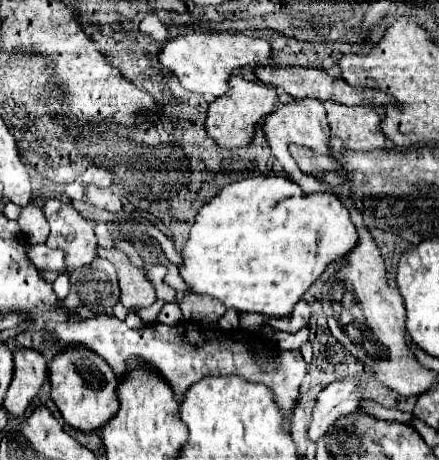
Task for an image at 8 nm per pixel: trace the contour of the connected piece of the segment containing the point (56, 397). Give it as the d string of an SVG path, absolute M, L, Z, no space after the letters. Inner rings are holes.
M75 348L51 360L49 382L51 382L51 398L59 408L63 420L85 434L99 432L119 410L119 396L117 396L119 380L115 380L115 374L111 372L111 368L107 368L107 362L99 360L99 356L95 356L93 352Z

